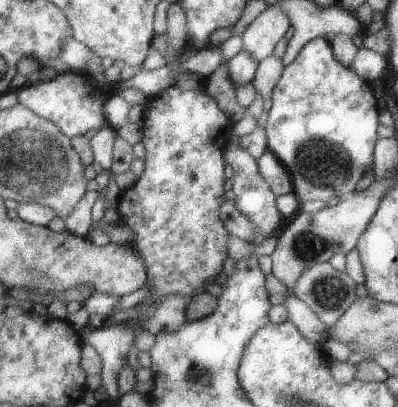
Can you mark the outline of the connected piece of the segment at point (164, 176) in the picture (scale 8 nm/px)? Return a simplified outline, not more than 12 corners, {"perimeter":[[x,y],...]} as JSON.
{"perimeter":[[204,88],[147,98],[116,202],[150,286],[215,282],[234,124]]}

